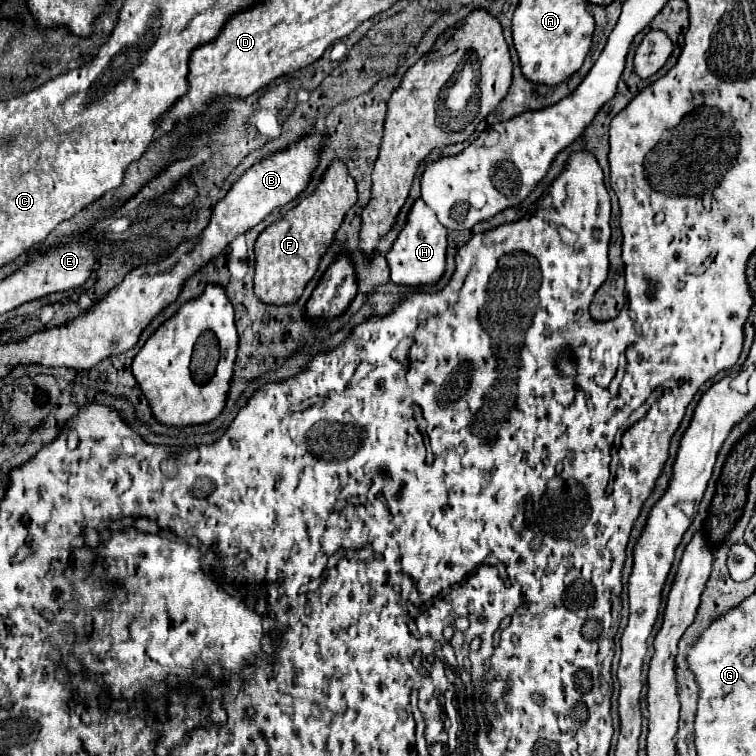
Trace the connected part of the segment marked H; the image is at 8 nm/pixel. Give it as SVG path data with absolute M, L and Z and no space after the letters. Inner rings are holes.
M417 199L403 231L399 233L397 241L393 243L391 251L387 253L387 261L391 267L391 281L397 285L435 285L445 273L445 255L447 255L447 231L437 223L433 211Z

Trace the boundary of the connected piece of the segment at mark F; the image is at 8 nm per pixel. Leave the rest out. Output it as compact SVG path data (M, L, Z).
M333 163L317 189L293 207L283 219L269 225L255 243L255 295L263 303L297 303L305 285L313 279L319 261L333 243L345 213L357 203L357 189L343 163Z

